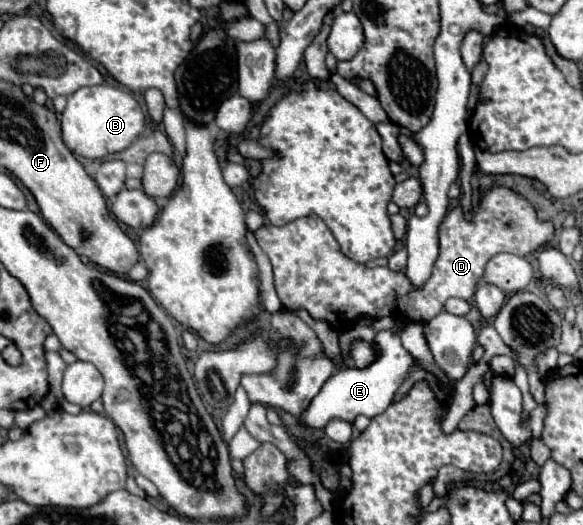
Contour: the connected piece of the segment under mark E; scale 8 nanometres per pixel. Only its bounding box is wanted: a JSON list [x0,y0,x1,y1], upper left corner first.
[302,330,412,428]

